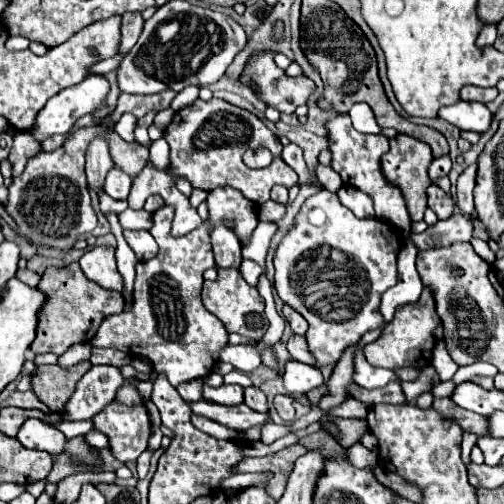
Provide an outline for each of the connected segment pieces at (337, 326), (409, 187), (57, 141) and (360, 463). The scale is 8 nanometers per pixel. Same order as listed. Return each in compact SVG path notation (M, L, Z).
M321 189L303 203L291 229L285 233L275 249L275 289L285 305L293 307L307 319L309 329L305 333L305 339L309 351L317 359L317 367L337 363L343 351L355 345L363 337L363 333L383 323L383 317L379 317L379 299L389 287L397 283L395 259L401 243L401 231L395 231L395 227L383 223L381 219L355 217L353 211L341 205L337 193Z
M397 135L391 139L391 149L383 155L383 173L387 175L387 179L397 185L403 191L407 209L409 209L409 217L411 221L421 221L423 213L427 209L427 187L431 185L431 179L427 175L427 167L433 161L431 157L431 149L425 143L419 143L417 139L411 139L407 135Z
M70 131L69 133L65 135L56 134L45 139L45 141L41 143L41 147L43 148L42 150L47 152L55 150L56 148L60 147L65 142L67 137L69 137L71 133L72 131Z
M355 443L347 451L349 451L349 459L351 459L351 463L355 463L355 467L363 467L363 469L369 467L369 469L373 469L373 467L378 466L378 454L375 451L365 449L361 443Z

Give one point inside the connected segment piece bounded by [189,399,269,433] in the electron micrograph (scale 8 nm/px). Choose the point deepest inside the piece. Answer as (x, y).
(240, 417)

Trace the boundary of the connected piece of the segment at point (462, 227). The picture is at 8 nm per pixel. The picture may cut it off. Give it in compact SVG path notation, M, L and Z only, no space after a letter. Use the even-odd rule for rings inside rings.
M455 213L447 221L437 221L433 227L427 227L421 235L409 235L417 249L427 249L429 245L447 247L447 243L469 241L473 235L473 221L461 213Z

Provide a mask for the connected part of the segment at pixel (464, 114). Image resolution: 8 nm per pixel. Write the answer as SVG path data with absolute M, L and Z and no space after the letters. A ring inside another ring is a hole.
M459 101L455 105L441 107L439 117L459 129L477 131L477 133L485 133L491 125L491 111L487 109L487 105L481 105L481 103Z

